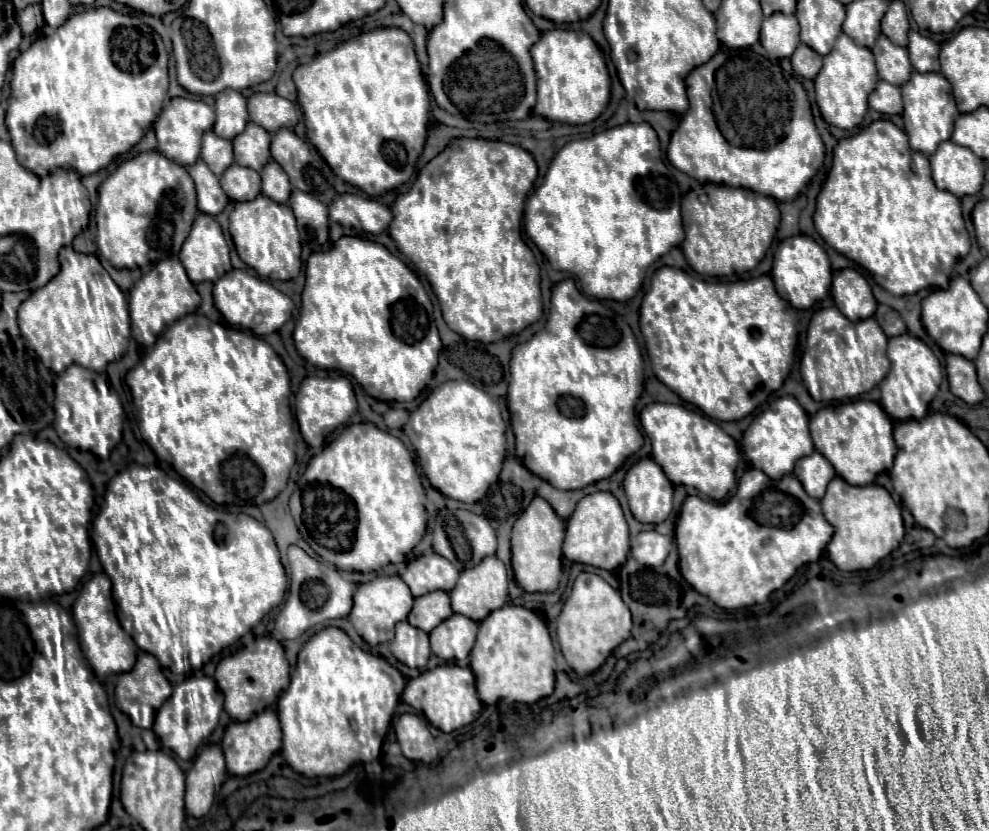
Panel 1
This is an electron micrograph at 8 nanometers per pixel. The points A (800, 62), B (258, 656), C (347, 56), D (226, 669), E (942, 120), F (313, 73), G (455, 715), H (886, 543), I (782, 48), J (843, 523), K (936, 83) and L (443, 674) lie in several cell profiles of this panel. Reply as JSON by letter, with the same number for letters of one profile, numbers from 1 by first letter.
{"A":1,"B":2,"C":3,"D":2,"E":4,"F":3,"G":5,"H":6,"I":7,"J":6,"K":4,"L":5}

